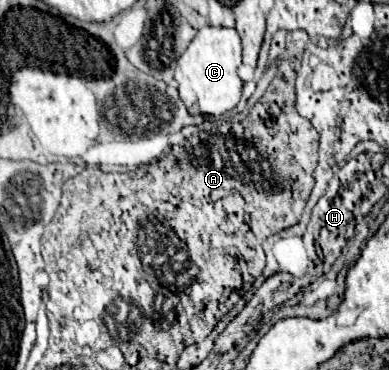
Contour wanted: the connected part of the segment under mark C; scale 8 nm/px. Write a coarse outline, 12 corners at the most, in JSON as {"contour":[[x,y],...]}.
{"contour":[[205,26],[175,68],[189,114],[241,100],[241,38]]}

